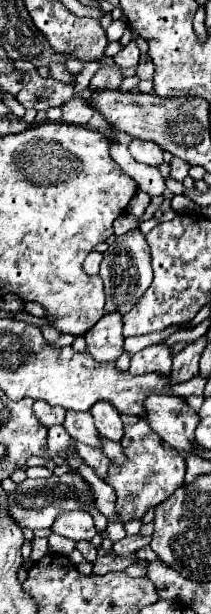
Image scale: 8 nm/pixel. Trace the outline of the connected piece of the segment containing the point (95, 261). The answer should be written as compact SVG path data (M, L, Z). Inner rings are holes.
M93 251L93 253L87 255L83 267L85 267L85 271L87 271L89 275L97 275L97 273L99 273L99 265L101 265L101 261L103 261L103 253Z

